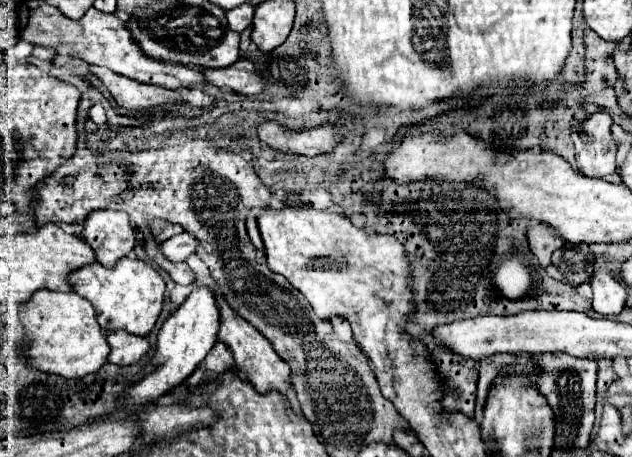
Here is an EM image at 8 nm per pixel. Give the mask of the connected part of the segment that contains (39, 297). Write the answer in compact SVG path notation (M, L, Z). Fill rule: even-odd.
M39 290L27 300L25 310L17 314L17 322L27 332L25 356L29 364L63 378L83 378L91 372L97 372L107 362L111 352L107 336L97 322L93 304L79 296L75 290Z

